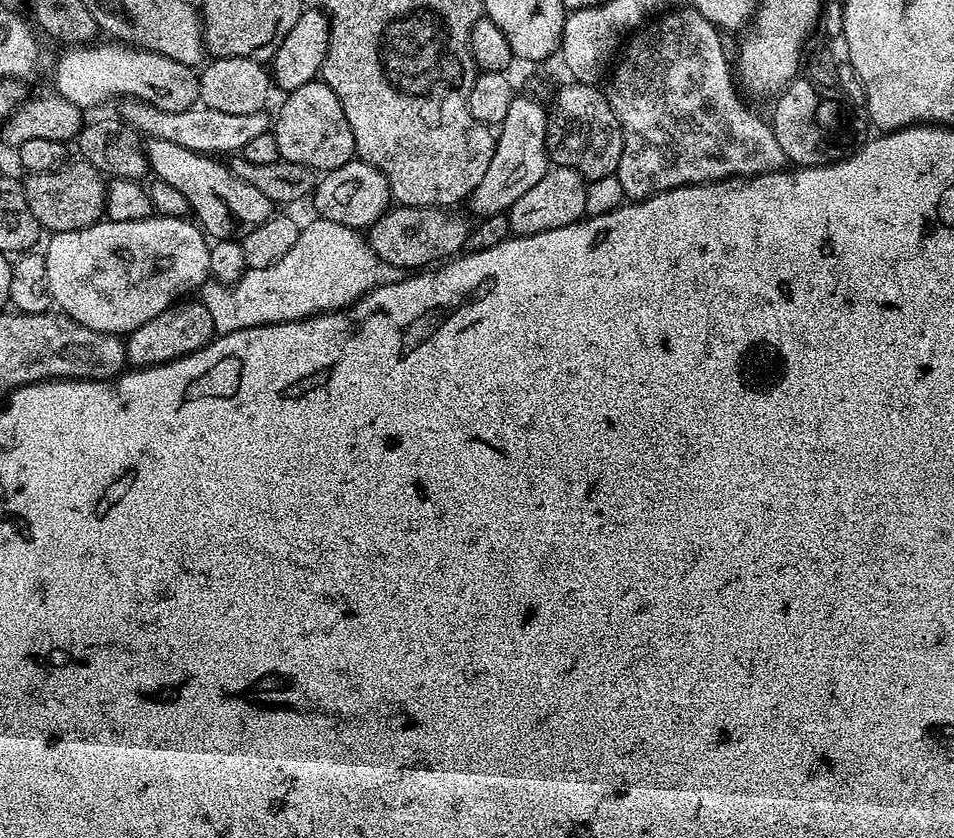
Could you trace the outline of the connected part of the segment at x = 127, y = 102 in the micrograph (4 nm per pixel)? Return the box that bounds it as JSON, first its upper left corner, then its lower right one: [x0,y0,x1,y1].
[119,99,270,157]

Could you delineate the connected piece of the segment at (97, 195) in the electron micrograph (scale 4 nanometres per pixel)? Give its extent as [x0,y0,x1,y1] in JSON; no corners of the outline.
[23,163,106,233]

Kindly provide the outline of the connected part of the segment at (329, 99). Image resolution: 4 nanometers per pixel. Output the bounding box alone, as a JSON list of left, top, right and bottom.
[274,78,356,174]

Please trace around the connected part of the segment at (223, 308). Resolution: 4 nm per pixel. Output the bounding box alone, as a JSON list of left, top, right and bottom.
[198,218,402,333]

